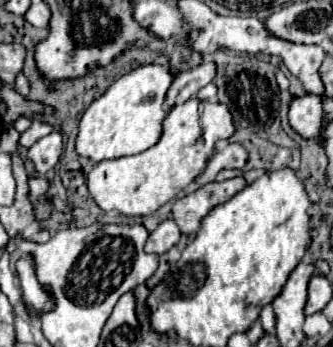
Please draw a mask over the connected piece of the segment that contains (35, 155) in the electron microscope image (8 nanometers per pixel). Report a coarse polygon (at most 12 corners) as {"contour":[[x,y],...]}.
{"contour":[[53,131],[29,147],[27,159],[39,175],[57,165],[63,135]]}

